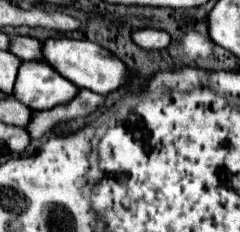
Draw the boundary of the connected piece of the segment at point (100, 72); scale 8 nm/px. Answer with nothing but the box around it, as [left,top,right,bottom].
[42,38,128,94]

